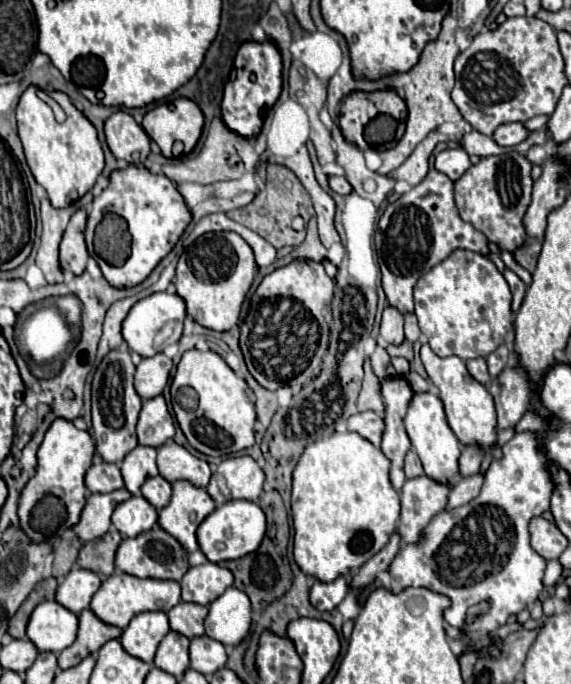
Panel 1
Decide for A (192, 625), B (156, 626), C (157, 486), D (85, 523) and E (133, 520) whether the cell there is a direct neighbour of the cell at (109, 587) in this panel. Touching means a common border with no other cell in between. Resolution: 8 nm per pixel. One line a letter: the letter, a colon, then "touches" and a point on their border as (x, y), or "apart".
A: touches (173, 606)
B: touches (144, 612)
C: apart
D: apart
E: apart

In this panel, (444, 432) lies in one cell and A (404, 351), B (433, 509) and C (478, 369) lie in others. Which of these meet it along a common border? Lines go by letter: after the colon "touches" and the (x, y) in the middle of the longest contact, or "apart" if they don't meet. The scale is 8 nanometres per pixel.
A: apart
B: touches (437, 479)
C: apart

